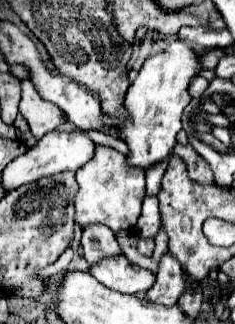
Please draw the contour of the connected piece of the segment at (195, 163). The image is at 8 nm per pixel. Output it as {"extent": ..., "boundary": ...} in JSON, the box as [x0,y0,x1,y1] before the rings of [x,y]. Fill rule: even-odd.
{"extent":[174,146,214,184],"boundary":[[[176,146],[174,152],[186,160],[188,166],[188,176],[192,182],[196,184],[214,184],[214,174],[208,168],[208,164],[196,154],[196,150],[192,146]]]}

